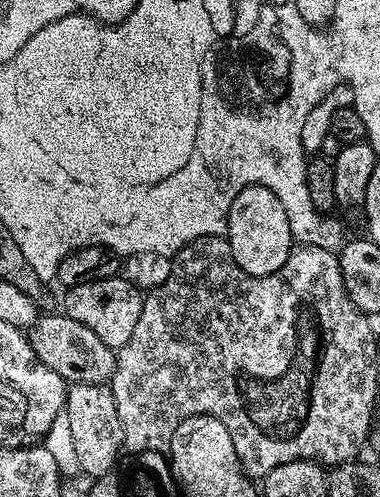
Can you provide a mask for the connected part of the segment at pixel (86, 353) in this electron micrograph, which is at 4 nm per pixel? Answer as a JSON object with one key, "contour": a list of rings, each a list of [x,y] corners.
{"contour":[[[65,314],[59,316],[40,315],[27,332],[27,341],[33,346],[37,358],[53,370],[53,374],[61,374],[68,385],[102,384],[106,385],[115,372],[116,349],[105,346],[89,326],[81,326],[81,322],[73,322]]]}

